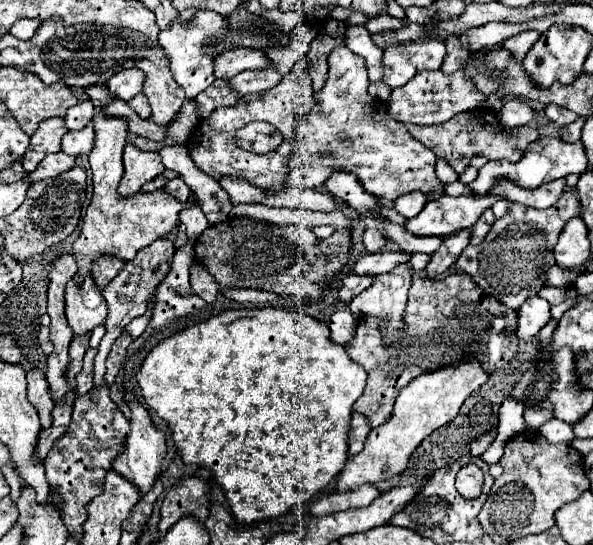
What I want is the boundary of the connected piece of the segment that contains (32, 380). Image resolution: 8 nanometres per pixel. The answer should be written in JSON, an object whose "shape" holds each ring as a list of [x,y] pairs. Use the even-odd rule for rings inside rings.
{"shape":[[[35,368],[35,370],[27,372],[27,398],[39,410],[41,426],[49,428],[49,424],[51,424],[51,410],[53,410],[55,402],[49,396],[49,388],[47,388],[47,380],[45,380],[43,370]]]}

